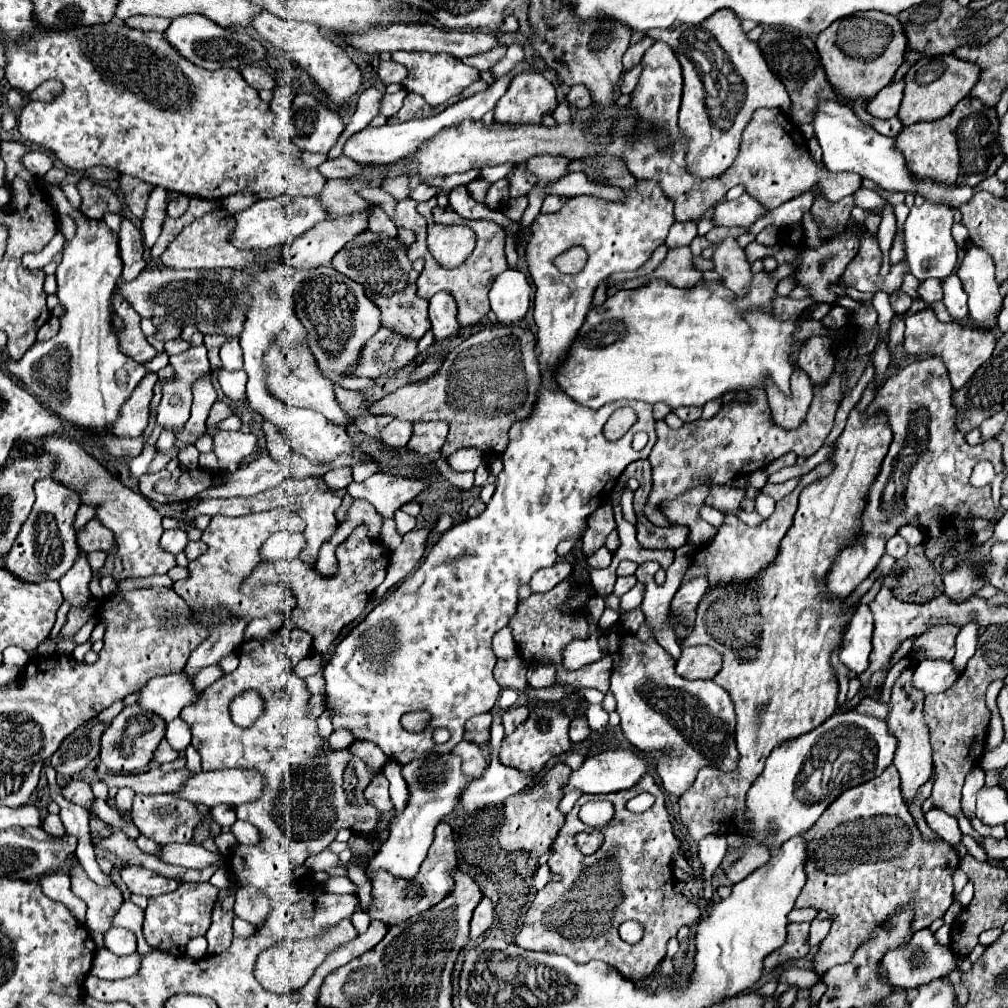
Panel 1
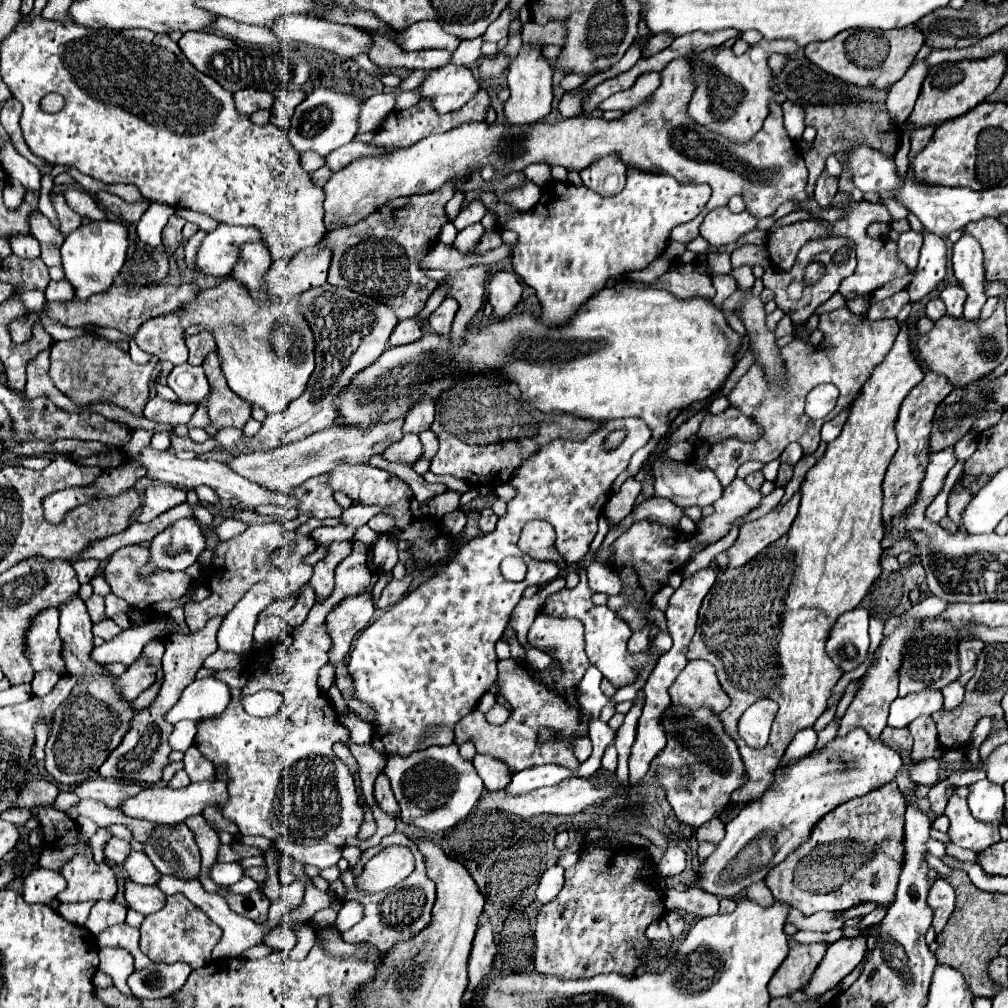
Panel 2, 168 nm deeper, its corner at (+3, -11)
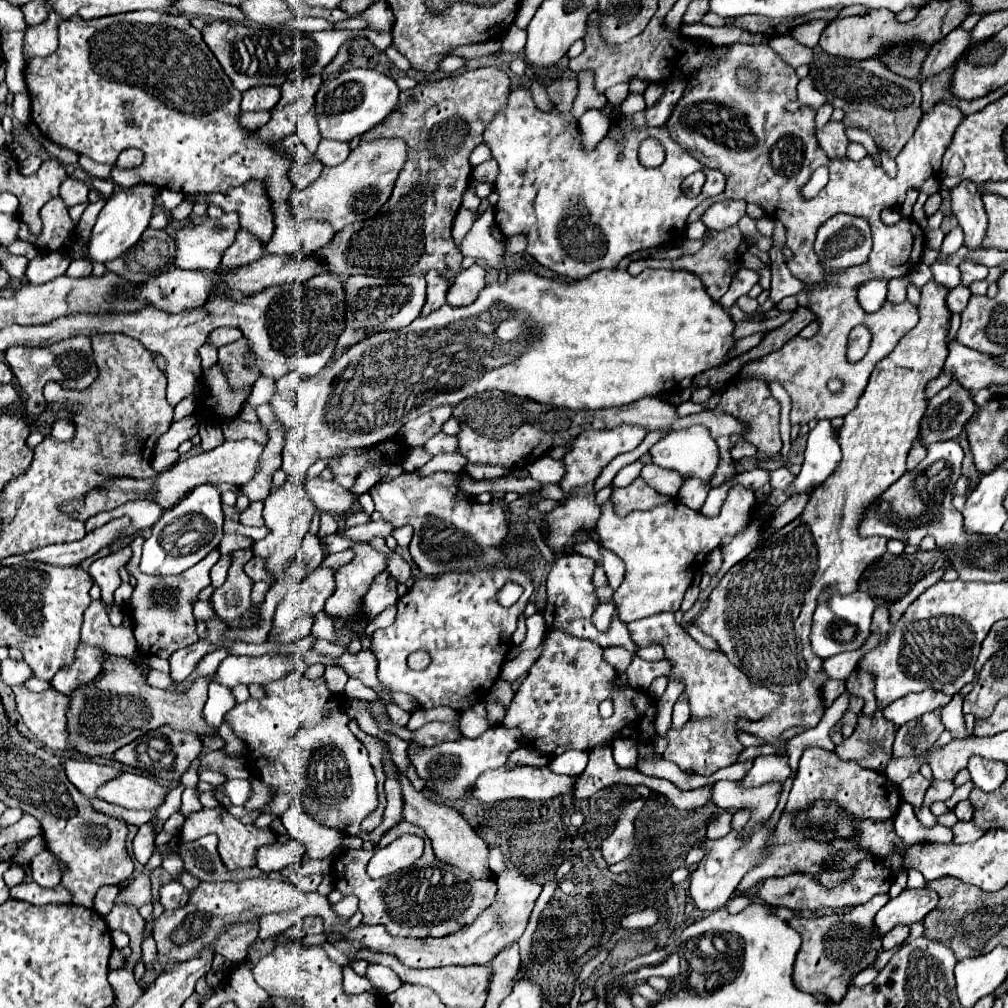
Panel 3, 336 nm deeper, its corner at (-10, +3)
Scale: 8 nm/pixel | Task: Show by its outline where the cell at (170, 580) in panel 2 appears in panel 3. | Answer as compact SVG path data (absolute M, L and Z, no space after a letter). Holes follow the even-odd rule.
M132 542L132 558L126 564L126 570L136 578L136 588L130 600L130 608L134 612L130 612L132 620L134 620L134 634L140 646L142 654L156 654L160 658L170 658L172 652L186 648L190 644L194 644L198 640L198 634L194 630L194 616L192 616L192 602L196 600L196 594L210 586L210 568L220 560L218 550L212 550L202 562L198 562L196 566L188 568L188 572L182 572L178 576L170 576L170 578L156 578L156 576L148 576L142 574L138 570L138 562L140 562L140 552L142 552L142 542ZM156 592L160 592L162 596L154 596Z

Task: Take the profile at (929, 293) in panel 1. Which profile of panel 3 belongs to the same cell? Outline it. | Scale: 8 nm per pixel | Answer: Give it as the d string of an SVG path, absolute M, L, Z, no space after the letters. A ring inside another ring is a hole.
M956 286L956 288L952 288L950 292L948 292L948 298L946 298L946 304L948 304L948 308L950 308L950 312L962 312L964 310L964 306L968 304L968 298L970 298L970 290L966 288L966 286Z

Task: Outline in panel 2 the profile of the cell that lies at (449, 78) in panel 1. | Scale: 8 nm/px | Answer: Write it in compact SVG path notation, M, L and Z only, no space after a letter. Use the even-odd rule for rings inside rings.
M447 64L433 70L419 86L423 98L433 98L433 106L439 114L459 110L479 90L473 74L465 66Z

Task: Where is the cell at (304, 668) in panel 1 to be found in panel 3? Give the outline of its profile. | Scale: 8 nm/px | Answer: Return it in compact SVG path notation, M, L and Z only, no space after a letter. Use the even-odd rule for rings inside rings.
M389 606L384 611L382 611L378 616L372 620L366 629L367 633L372 633L375 629L386 628L393 624L396 618L397 609L396 606Z

